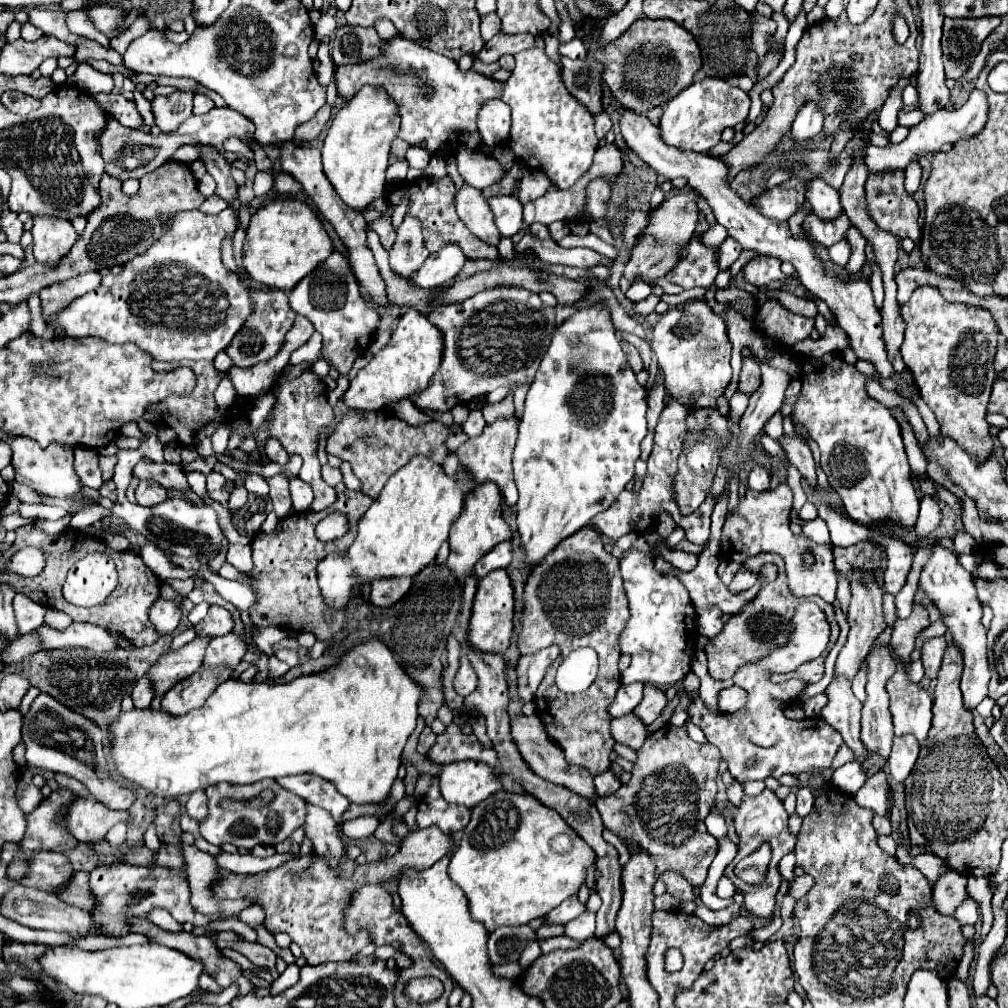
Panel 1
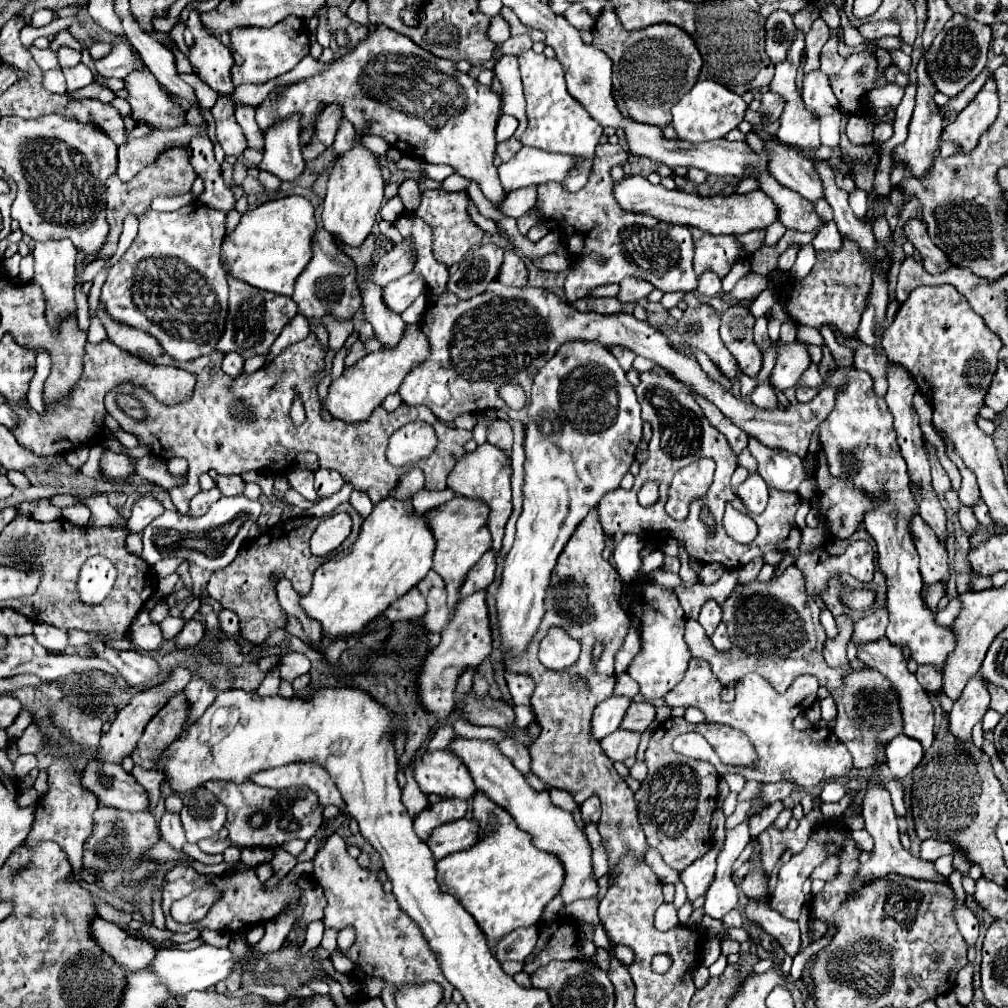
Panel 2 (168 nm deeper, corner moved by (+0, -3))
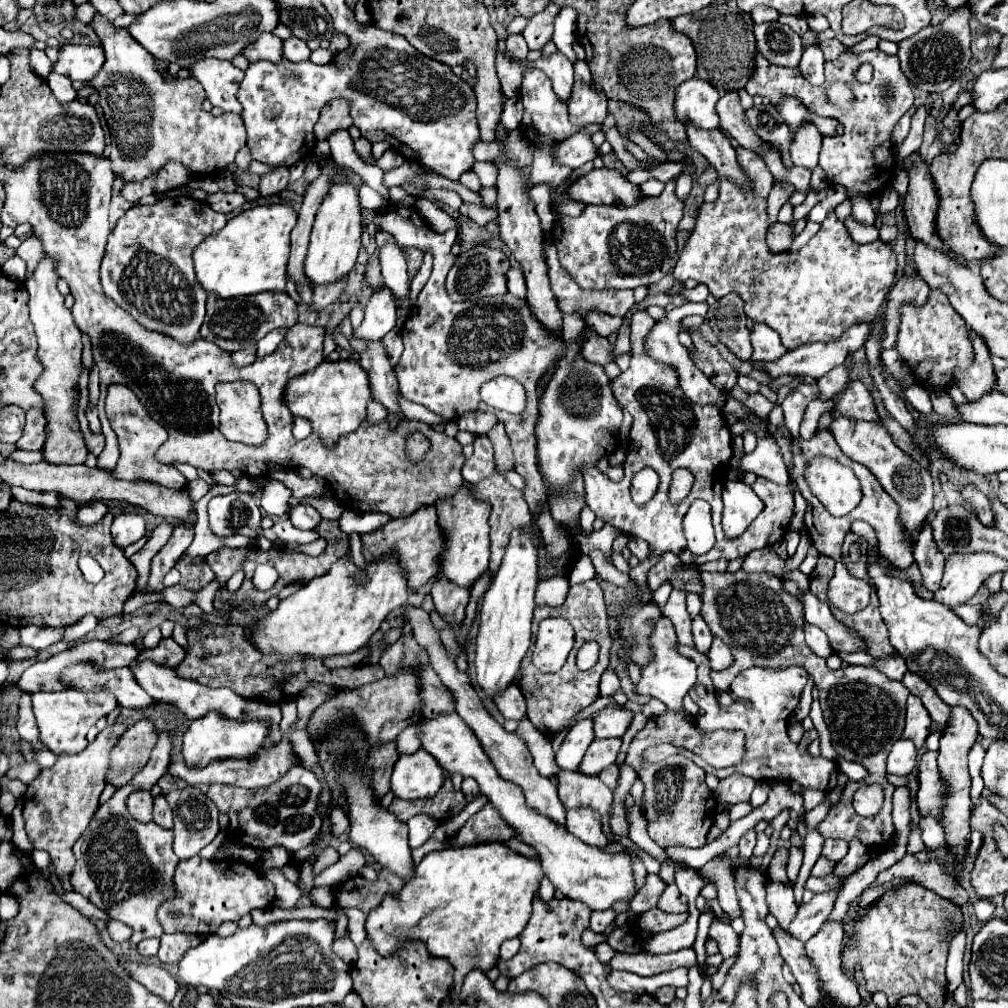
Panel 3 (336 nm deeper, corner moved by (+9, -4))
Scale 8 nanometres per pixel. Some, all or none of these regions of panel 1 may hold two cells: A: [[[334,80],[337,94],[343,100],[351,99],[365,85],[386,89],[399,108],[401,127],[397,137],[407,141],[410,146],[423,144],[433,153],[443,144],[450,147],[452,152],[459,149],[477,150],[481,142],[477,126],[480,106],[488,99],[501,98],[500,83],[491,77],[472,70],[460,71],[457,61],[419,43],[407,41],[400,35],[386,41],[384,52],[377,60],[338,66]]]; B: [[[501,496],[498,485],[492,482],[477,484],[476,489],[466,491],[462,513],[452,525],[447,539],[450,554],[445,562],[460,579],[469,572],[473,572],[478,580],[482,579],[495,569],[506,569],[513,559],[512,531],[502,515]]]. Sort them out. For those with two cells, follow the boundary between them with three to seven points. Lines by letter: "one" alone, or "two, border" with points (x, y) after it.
A: one
B: two, border (509, 541), (503, 540), (493, 546), (473, 565), (473, 571)

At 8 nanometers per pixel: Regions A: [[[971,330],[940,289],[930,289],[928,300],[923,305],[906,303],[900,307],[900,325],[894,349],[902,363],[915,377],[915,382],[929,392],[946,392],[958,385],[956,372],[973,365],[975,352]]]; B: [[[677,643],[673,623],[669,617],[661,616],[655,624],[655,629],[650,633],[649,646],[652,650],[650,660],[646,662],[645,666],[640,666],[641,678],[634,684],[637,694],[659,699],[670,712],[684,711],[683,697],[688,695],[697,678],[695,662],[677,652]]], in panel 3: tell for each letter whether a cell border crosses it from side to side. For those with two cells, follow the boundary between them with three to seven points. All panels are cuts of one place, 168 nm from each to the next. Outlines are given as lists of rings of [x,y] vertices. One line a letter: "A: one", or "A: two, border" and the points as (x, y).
A: one
B: one

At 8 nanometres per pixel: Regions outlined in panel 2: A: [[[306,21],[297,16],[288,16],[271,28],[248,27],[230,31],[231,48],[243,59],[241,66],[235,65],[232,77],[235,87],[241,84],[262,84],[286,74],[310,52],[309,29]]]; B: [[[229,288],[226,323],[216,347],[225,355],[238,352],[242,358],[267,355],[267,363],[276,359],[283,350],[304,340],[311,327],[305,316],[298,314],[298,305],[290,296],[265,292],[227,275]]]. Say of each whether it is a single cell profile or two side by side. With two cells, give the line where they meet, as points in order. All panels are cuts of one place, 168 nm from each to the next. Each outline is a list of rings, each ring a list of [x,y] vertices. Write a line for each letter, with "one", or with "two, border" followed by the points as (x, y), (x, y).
A: one
B: two, border (298, 314), (277, 335), (269, 347), (267, 355)

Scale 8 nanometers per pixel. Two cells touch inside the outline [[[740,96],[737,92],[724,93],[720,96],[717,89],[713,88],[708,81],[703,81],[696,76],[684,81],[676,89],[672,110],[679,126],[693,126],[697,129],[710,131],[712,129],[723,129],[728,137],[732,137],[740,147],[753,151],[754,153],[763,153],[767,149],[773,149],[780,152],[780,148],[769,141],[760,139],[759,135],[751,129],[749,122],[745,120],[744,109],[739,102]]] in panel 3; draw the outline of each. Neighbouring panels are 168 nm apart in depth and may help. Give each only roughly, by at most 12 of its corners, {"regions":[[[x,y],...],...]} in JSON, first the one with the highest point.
{"regions":[[[696,76],[676,89],[679,126],[720,128],[720,93]],[[735,91],[720,96],[720,129],[754,153],[780,148],[760,139],[745,120]]]}

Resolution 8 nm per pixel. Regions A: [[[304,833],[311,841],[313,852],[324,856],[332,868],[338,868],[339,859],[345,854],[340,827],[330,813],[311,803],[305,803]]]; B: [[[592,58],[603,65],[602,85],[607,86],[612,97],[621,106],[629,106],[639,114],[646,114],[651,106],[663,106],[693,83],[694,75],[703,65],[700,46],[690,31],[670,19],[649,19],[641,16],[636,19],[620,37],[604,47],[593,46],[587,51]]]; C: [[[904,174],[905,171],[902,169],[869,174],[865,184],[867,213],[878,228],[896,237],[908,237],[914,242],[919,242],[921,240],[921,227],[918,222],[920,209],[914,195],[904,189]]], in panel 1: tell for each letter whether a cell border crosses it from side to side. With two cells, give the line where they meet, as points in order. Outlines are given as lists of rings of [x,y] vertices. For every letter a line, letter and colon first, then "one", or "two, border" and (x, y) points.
A: one
B: one
C: one

